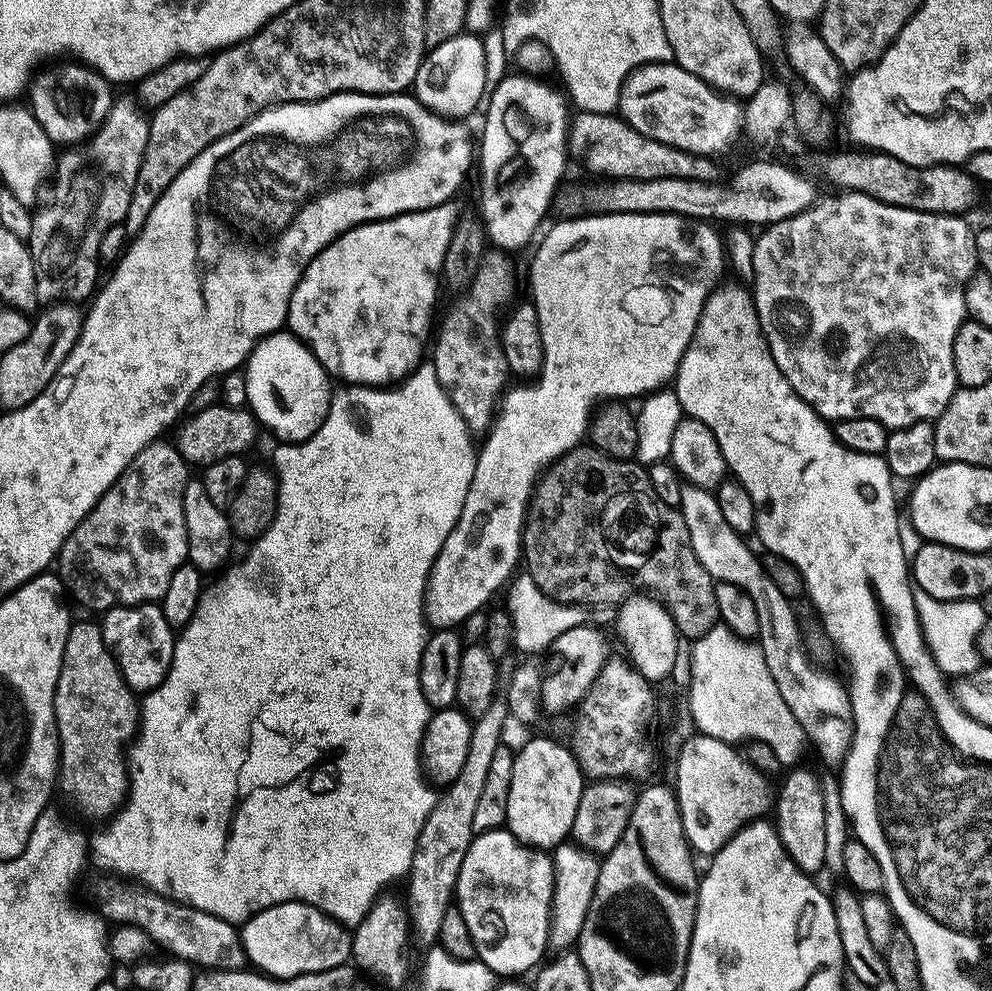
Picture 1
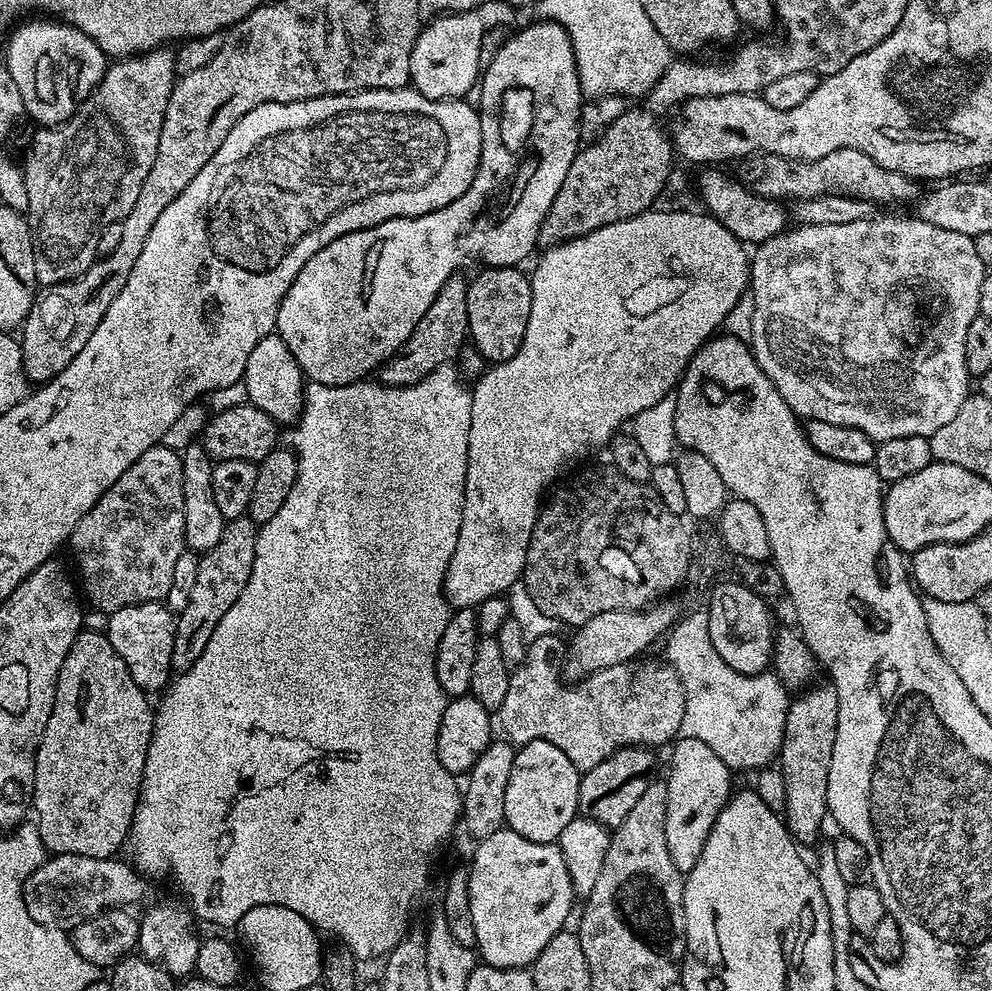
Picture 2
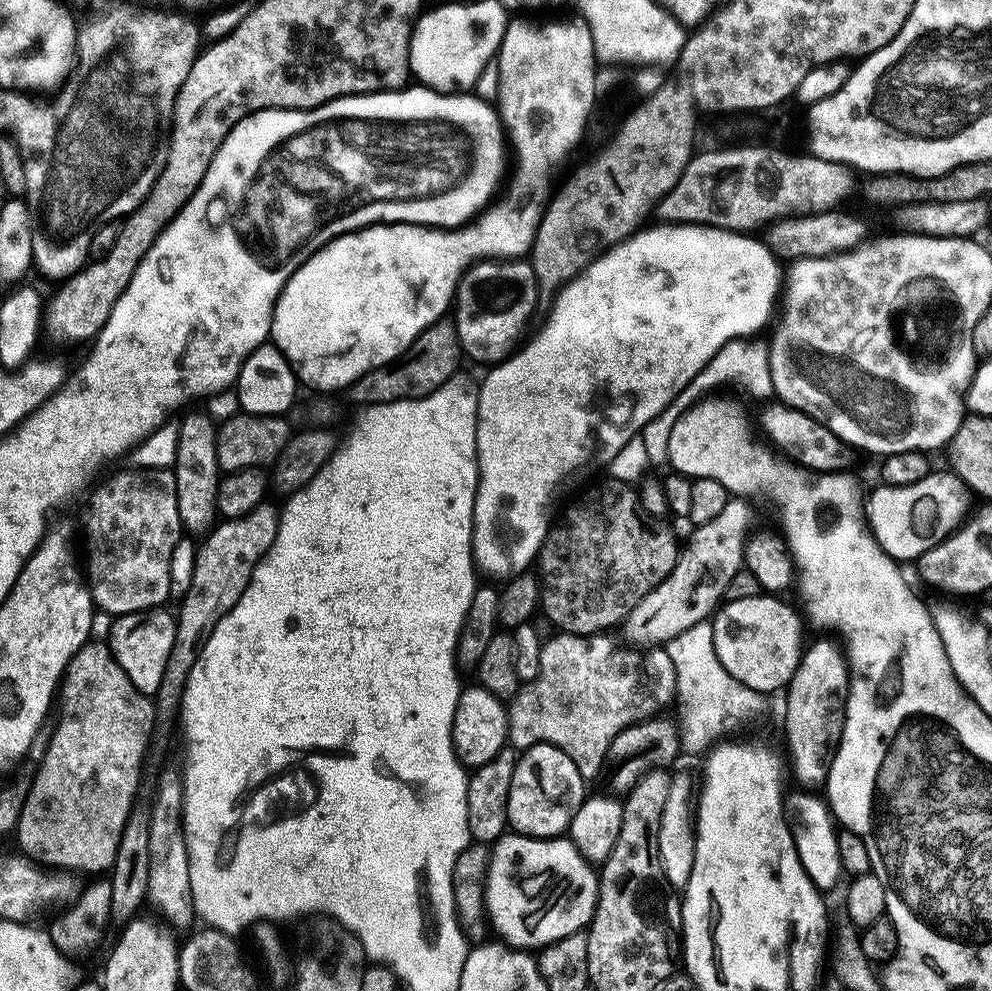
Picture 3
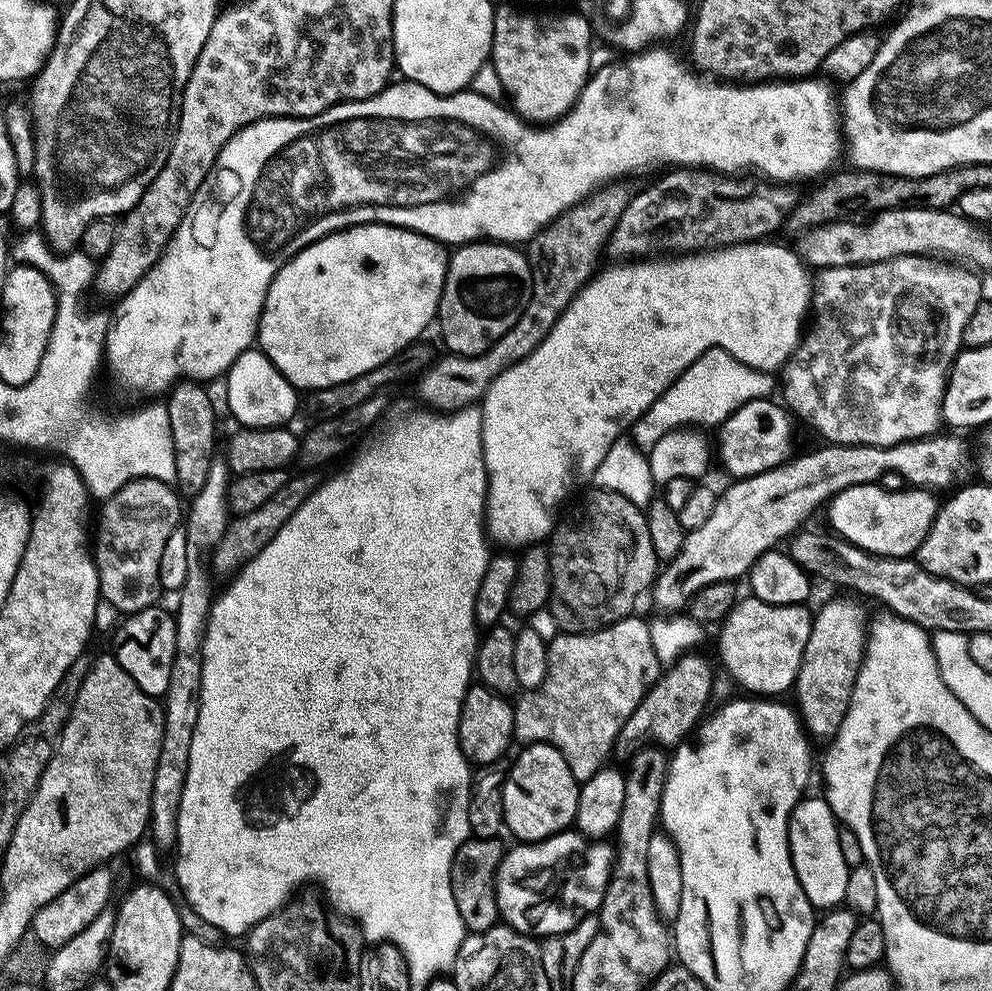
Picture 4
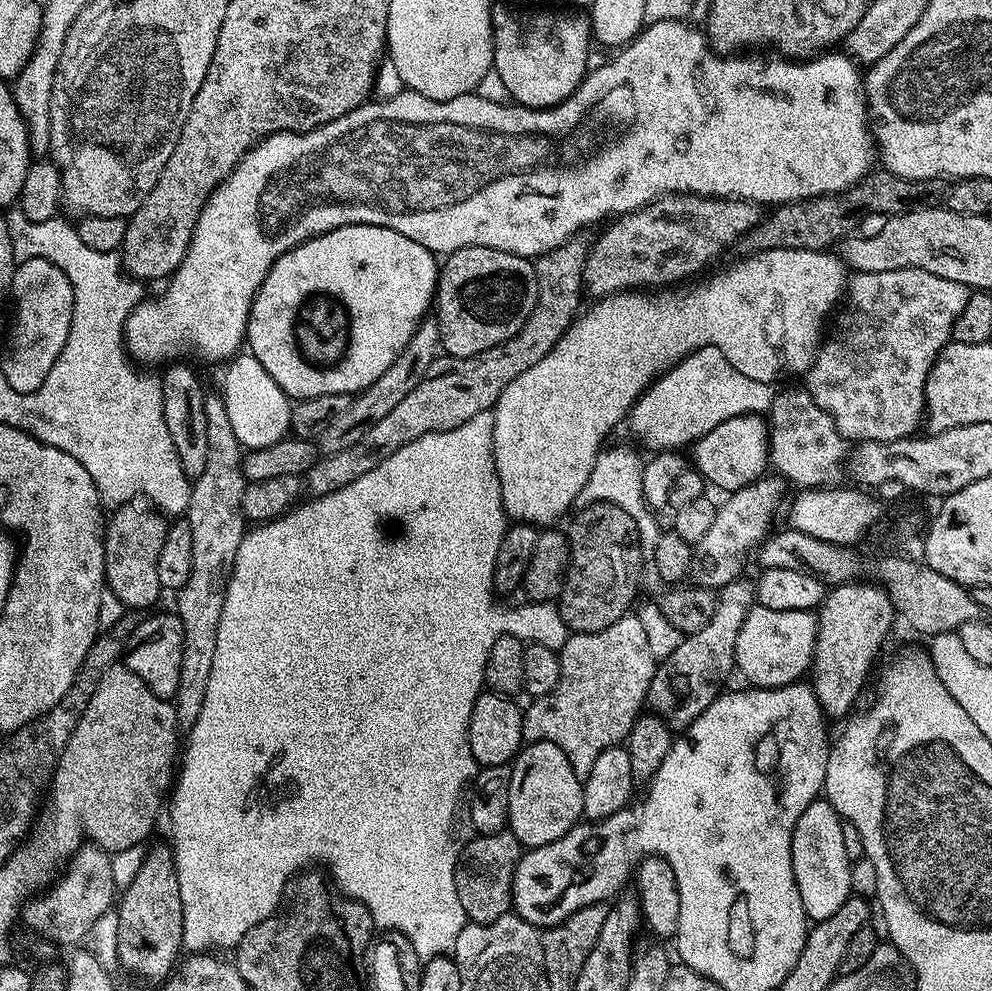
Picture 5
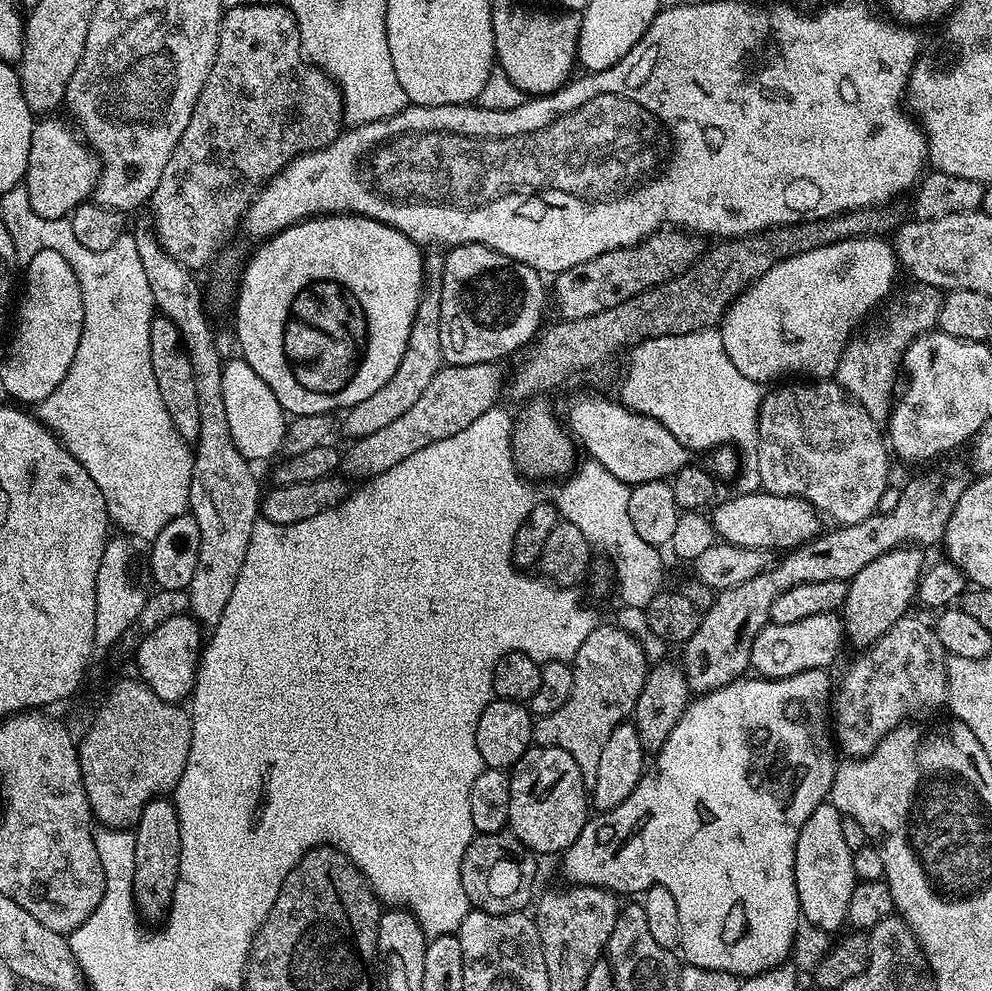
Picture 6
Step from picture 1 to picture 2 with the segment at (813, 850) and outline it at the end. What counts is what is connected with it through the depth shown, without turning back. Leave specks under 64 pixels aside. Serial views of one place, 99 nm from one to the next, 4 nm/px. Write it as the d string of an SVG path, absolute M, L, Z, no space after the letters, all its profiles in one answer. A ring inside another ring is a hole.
M824 682L817 692L812 691L805 691L791 701L785 722L785 736L778 755L778 769L785 778L785 808L782 816L789 834L800 846L815 845L821 839L820 827L824 824L824 816L826 820L829 815L828 779L838 726L836 687Z

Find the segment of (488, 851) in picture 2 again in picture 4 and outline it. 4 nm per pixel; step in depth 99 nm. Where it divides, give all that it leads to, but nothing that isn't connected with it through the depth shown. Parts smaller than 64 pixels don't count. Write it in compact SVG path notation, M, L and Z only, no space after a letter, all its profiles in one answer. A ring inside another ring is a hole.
M565 830L545 840L520 842L517 848L509 847L496 871L496 901L500 920L523 936L543 938L562 934L589 914L600 911L608 879L614 867L614 848L608 842L593 842L575 830Z

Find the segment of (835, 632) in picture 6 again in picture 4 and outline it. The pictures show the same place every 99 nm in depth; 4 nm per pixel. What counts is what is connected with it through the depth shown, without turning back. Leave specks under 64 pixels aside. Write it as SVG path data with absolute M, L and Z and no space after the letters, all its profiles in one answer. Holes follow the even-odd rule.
M744 598L737 599L736 604L730 610L730 614L724 617L722 623L719 625L720 628L720 660L724 663L724 668L745 688L745 693L748 694L759 694L764 698L776 698L779 697L779 692L784 692L793 687L796 683L796 675L800 669L800 663L802 662L802 654L806 650L806 638L810 638L810 630L812 629L812 617L813 613L811 611L807 612L807 607L804 604L791 604L790 606L774 606L770 602L762 602L755 598Z

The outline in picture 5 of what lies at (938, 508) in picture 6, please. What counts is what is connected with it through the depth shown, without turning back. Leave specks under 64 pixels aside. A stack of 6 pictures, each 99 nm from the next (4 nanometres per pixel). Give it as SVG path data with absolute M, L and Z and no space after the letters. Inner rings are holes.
M744 579L731 580L729 584L725 584L723 588L719 589L714 618L710 618L710 622L706 622L706 626L702 626L702 630L687 633L678 648L668 657L659 661L654 678L650 682L646 704L655 715L667 720L668 727L673 730L683 730L695 722L722 695L726 688L724 683L734 676L738 630L742 630L742 622L756 599L753 581Z

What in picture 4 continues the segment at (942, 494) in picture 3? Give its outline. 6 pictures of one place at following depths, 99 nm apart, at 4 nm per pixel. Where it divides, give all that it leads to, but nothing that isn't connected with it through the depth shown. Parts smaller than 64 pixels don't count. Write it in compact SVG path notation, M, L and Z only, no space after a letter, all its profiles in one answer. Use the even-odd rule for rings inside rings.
M879 483L850 486L830 501L827 511L832 519L831 531L873 556L911 557L936 521L938 500L932 496L935 495L931 491L915 486L898 492L884 489Z

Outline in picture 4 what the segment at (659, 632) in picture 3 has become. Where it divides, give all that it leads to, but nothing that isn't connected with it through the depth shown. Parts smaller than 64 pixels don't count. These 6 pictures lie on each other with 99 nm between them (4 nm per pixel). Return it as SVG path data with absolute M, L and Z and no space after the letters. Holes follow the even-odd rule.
M940 435L907 440L889 448L829 443L824 446L828 448L797 455L787 464L757 476L733 479L732 485L717 495L710 518L702 526L685 531L681 549L663 565L650 597L661 613L683 613L706 586L723 580L739 581L739 576L741 579L747 574L759 556L773 551L779 540L787 541L819 504L827 505L833 496L850 486L875 484L887 472L897 472L909 485L925 490L951 489L959 476L967 474L968 464L970 468L970 448L956 436Z

